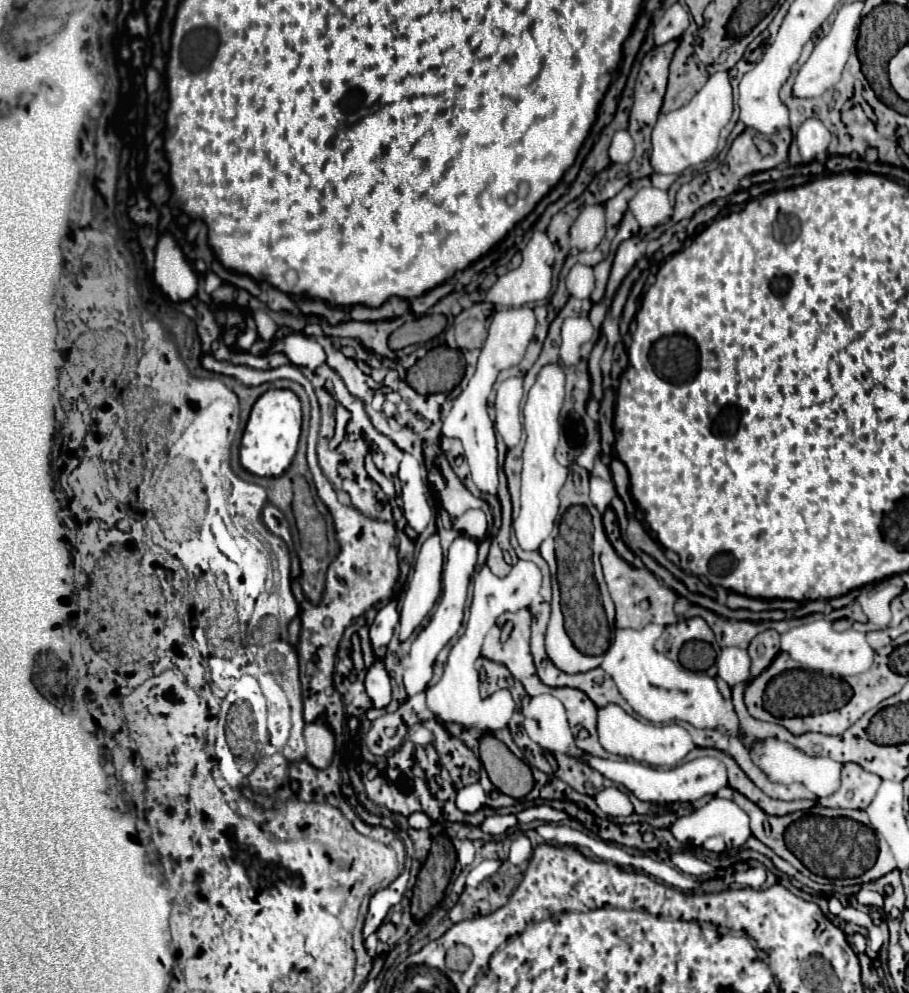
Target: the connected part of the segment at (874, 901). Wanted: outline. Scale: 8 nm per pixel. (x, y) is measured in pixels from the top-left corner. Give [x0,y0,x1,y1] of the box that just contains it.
[855,889,884,908]

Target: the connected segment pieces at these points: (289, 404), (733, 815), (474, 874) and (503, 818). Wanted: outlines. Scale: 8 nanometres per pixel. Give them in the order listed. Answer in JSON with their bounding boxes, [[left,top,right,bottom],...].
[[240,389,302,477],[670,797,752,853],[466,860,503,886],[480,815,518,835]]

